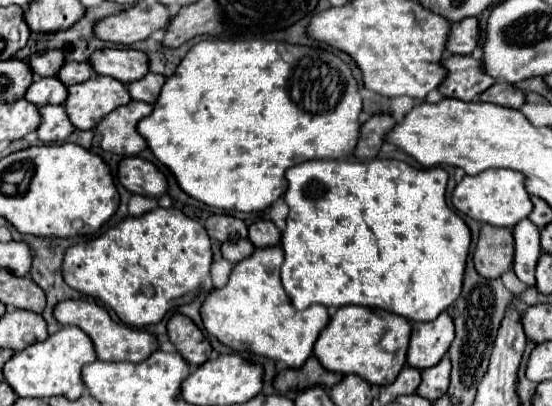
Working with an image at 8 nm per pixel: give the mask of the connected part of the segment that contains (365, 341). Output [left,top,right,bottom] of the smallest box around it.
[314,307,410,385]

